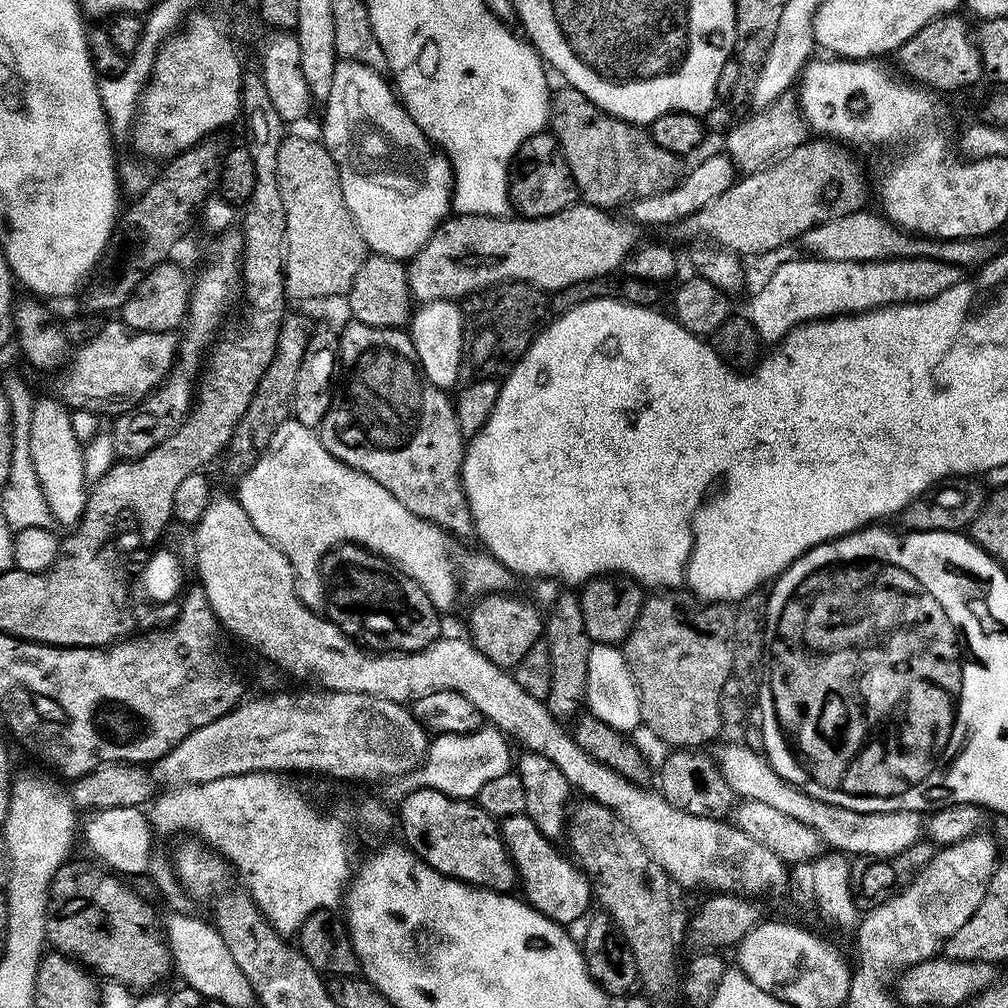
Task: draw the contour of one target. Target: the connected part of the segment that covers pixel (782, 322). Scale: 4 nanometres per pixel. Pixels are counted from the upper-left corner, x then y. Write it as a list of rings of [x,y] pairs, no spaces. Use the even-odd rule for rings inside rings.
[[[821,258],[788,260],[768,276],[768,281],[752,296],[746,315],[758,330],[761,341],[779,342],[787,332],[794,331],[810,320],[827,320],[834,316],[870,312],[888,304],[906,304],[914,300],[932,300],[937,292],[954,286],[962,279],[962,268],[934,259],[889,259],[874,261],[832,261]]]

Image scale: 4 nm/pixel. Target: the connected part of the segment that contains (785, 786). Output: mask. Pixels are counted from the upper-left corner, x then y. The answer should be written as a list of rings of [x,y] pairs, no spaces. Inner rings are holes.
[[[724,744],[714,759],[720,765],[720,773],[726,778],[733,793],[744,800],[766,802],[790,818],[798,818],[806,827],[813,828],[829,849],[840,854],[853,852],[863,858],[893,858],[904,852],[916,839],[922,836],[922,816],[919,812],[860,813],[834,806],[808,795],[795,784],[789,784],[774,771],[772,765],[759,751],[747,748],[744,744]]]

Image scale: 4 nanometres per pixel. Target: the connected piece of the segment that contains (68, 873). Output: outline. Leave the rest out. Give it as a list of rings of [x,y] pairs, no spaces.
[[[65,862],[57,871],[60,880],[52,880],[56,884],[56,904],[48,904],[48,908],[56,908],[56,916],[51,916],[52,924],[46,922],[47,943],[63,956],[75,958],[97,977],[109,976],[117,985],[140,988],[138,990],[152,990],[162,985],[168,971],[171,973],[174,967],[165,933],[158,920],[156,924],[151,906],[144,904],[143,898],[130,885],[123,884],[128,882],[119,875],[103,867],[72,863]]]

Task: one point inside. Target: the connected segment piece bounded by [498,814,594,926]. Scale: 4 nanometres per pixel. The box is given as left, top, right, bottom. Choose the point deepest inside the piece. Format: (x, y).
(554, 886)

